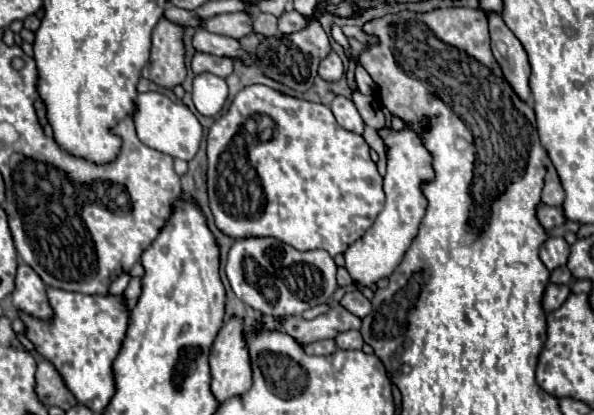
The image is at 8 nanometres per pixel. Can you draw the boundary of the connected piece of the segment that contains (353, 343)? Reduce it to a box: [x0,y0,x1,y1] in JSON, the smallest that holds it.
[335,331,363,349]

